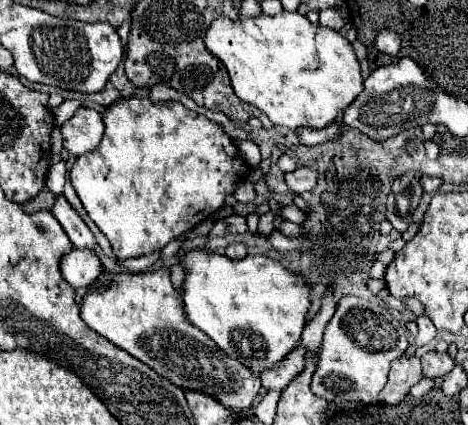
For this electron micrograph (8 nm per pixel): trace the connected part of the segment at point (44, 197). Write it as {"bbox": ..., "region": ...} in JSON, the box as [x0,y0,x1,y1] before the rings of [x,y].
{"bbox":[24,189,54,213],"region":[[[44,189],[40,195],[36,195],[34,199],[30,199],[28,203],[24,203],[24,211],[26,213],[34,213],[34,211],[52,211],[54,207],[54,193]]]}

